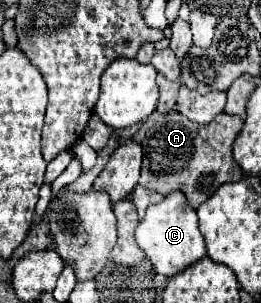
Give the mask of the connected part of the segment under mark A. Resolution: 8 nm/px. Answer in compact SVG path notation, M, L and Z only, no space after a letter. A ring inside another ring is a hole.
M169 111L151 125L143 139L143 167L139 185L167 195L179 189L189 199L189 205L197 209L207 201L223 183L239 181L243 177L241 167L231 155L231 145L243 127L243 119L229 113L219 113L211 123L199 125L189 121L177 111Z

